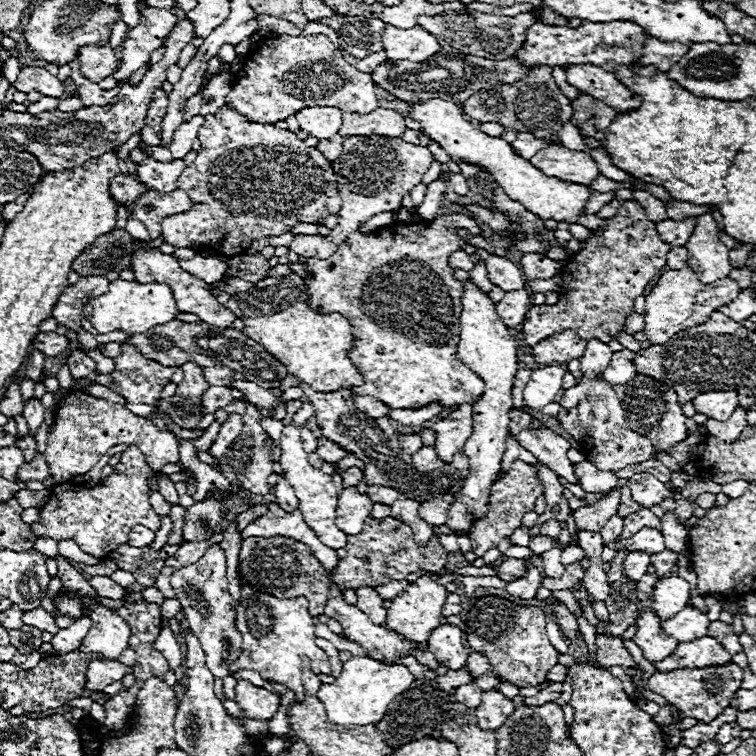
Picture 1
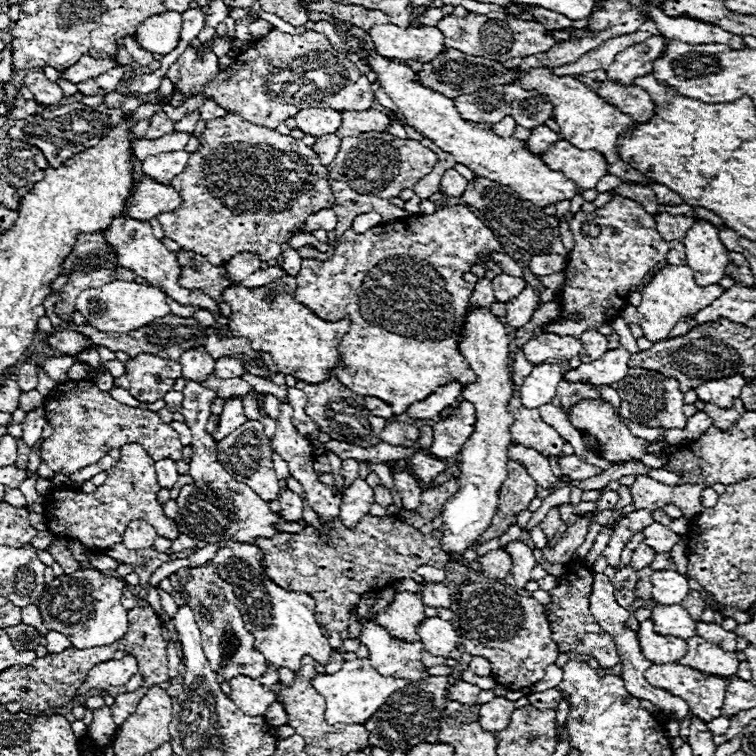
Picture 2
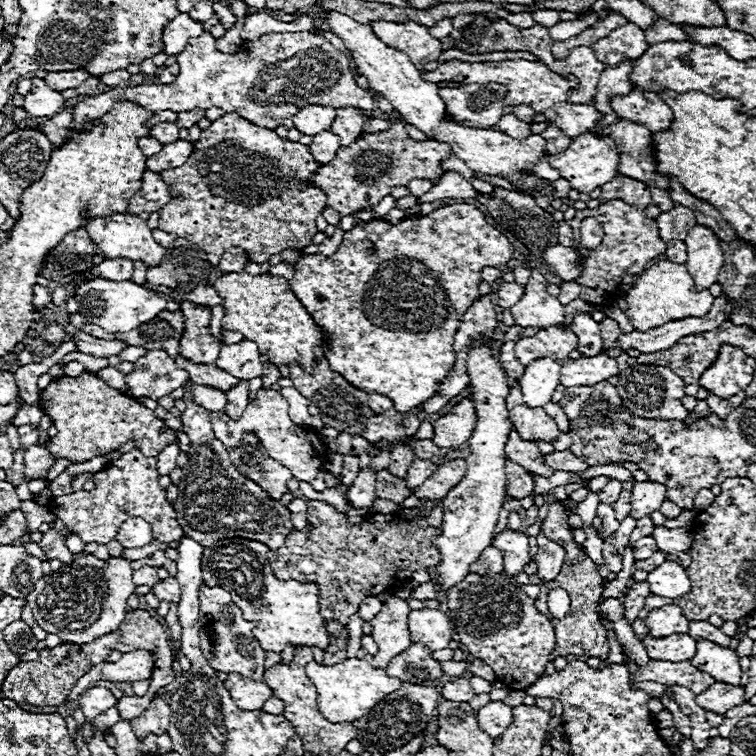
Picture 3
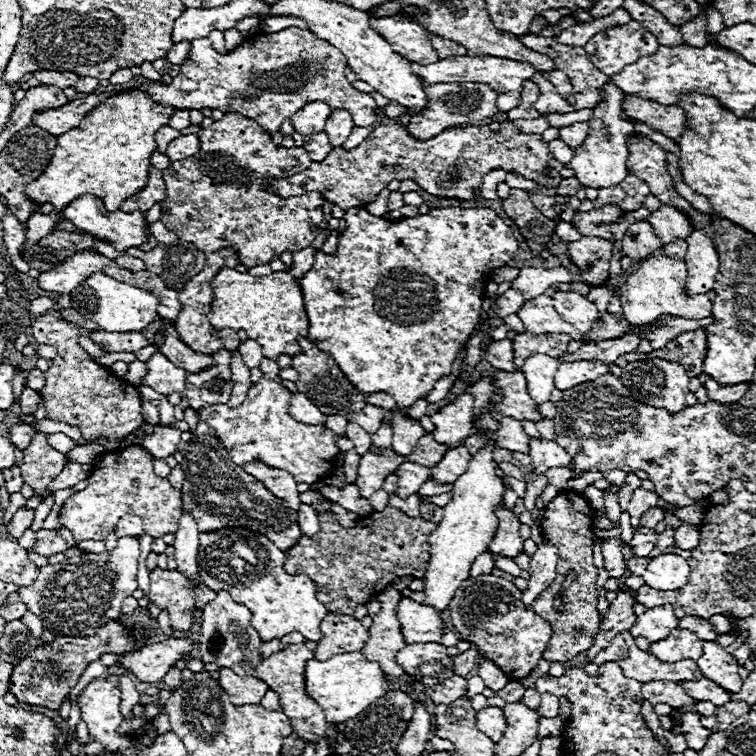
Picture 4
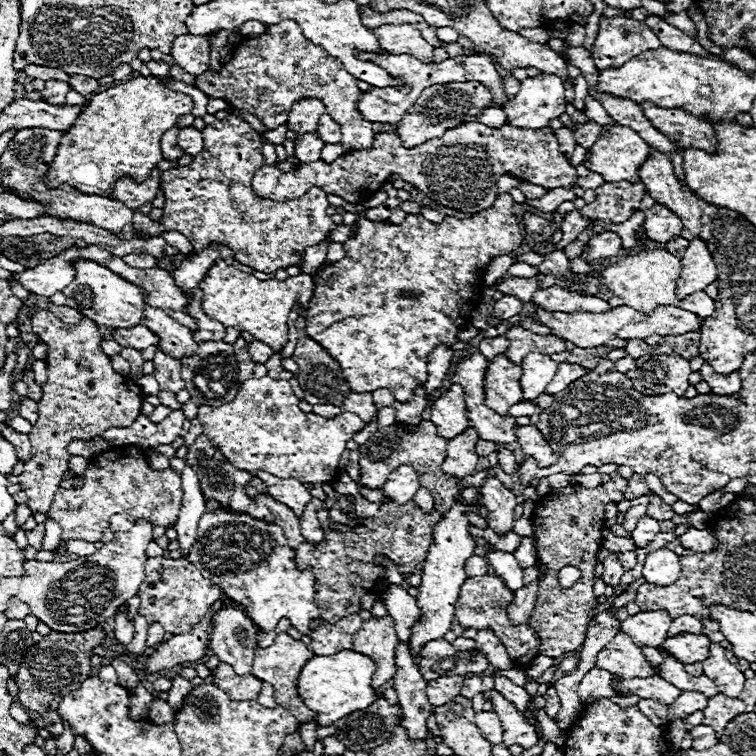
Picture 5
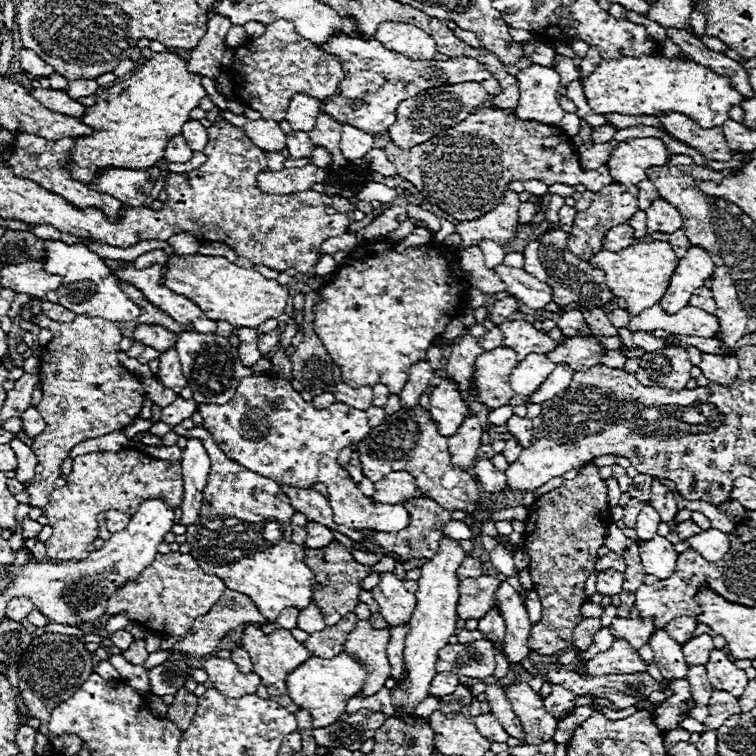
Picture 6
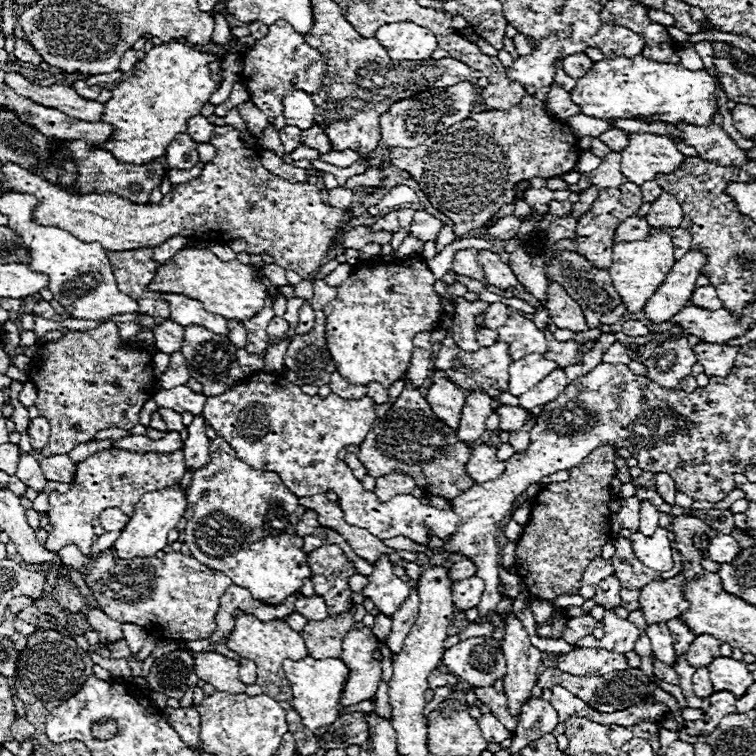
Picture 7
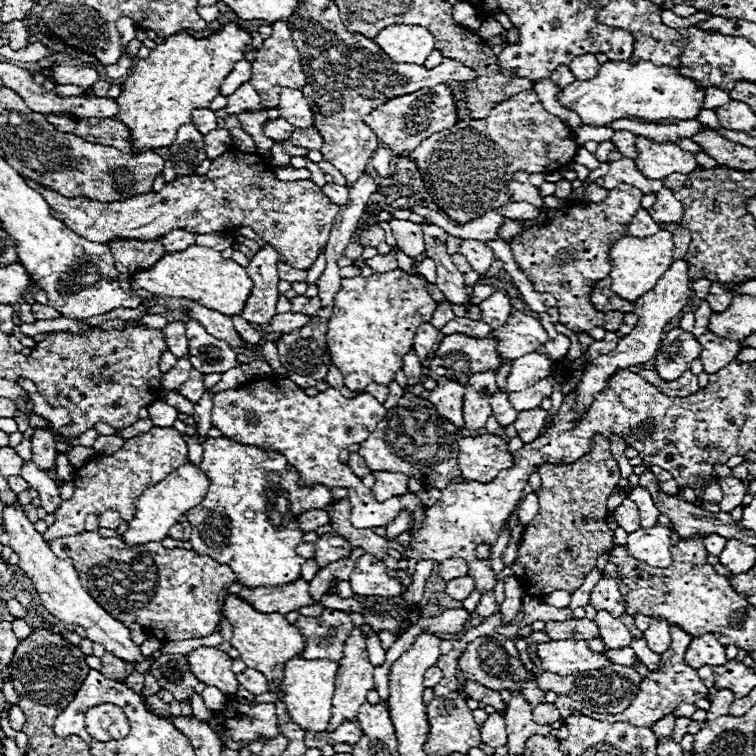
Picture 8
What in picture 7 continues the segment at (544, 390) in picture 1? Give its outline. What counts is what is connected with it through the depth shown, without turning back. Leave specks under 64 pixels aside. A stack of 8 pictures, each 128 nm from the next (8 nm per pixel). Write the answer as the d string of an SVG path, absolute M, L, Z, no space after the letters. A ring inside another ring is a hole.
M526 354L526 358L514 360L510 364L510 394L524 394L542 382L542 378L546 378L546 374L550 374L554 368L558 368L556 362L544 358L544 354Z

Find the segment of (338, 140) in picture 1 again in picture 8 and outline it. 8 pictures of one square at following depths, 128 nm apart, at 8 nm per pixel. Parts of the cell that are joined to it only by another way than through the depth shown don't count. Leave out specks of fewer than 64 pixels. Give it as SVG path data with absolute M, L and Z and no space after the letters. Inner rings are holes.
M284 118L268 120L264 126L264 134L272 140L290 140L292 132L294 132L294 126L290 122L286 122Z

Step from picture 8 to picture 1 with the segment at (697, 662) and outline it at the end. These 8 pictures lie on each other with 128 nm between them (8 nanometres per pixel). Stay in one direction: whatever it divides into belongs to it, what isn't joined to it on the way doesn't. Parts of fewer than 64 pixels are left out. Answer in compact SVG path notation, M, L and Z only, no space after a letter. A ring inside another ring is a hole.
M642 612L638 616L636 626L638 626L638 630L636 630L634 642L636 642L636 646L640 646L644 658L650 662L658 662L658 660L670 656L674 652L674 648L678 646L678 640L674 640L672 636L662 632L660 620L654 612Z

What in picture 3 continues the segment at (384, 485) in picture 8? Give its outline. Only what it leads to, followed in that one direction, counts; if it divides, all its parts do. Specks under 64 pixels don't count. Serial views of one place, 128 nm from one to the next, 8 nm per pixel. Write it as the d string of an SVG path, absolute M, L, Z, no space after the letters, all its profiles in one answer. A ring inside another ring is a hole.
M414 458L414 462L410 464L410 470L408 470L408 486L410 488L418 488L424 480L428 480L434 472L438 470L438 464L430 462L430 460L420 460L420 458Z

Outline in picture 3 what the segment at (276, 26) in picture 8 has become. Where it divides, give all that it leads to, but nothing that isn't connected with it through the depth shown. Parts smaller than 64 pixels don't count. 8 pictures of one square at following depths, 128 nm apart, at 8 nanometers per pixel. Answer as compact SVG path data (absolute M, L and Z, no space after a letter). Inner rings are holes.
M206 32L200 38L190 38L186 48L178 54L178 66L180 74L172 84L142 84L142 86L124 86L124 88L114 88L104 94L88 96L84 102L78 102L74 108L74 124L72 128L82 126L86 120L94 120L104 116L106 112L112 110L116 102L136 102L138 106L158 112L158 110L172 110L172 112L184 112L184 110L194 110L194 108L222 108L224 112L238 112L242 118L248 122L254 122L256 126L274 130L278 128L286 118L292 118L302 106L310 102L318 102L318 106L352 106L360 110L374 110L374 96L360 88L356 80L352 78L352 68L350 60L344 52L336 50L324 36L312 34L312 32L272 32L264 34L258 40L244 42L236 54L222 54L214 48L214 38L210 32Z

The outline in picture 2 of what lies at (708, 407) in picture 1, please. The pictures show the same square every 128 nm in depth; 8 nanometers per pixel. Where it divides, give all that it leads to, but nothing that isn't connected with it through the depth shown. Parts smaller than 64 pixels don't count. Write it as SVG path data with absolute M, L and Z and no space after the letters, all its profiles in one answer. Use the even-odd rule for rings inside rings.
M734 374L730 378L720 378L720 382L706 382L698 386L698 390L694 392L702 402L710 402L722 410L728 410L734 404L734 400L740 396L744 384L746 382L742 380L742 376Z

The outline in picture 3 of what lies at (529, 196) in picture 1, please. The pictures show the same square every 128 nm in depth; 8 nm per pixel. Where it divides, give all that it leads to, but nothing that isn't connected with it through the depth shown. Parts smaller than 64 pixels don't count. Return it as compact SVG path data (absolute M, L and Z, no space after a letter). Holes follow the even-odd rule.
M328 12L328 16L322 18L322 24L344 42L344 46L352 52L352 56L358 64L358 72L368 78L370 86L380 96L390 100L390 104L406 118L408 124L412 124L414 128L424 132L430 140L446 142L450 146L452 154L456 158L464 160L470 170L482 172L488 176L502 176L512 186L518 186L522 192L530 192L530 190L540 192L546 186L552 186L552 182L530 174L530 170L544 156L546 142L540 134L534 134L524 140L514 140L514 138L510 138L498 130L492 130L492 128L466 128L466 126L450 120L450 116L446 112L446 104L438 94L438 84L426 82L420 76L420 70L408 60L406 54L400 54L398 50L382 44L376 38L376 34L372 32L370 24L360 24L360 22L352 20L350 16L336 14L336 12Z

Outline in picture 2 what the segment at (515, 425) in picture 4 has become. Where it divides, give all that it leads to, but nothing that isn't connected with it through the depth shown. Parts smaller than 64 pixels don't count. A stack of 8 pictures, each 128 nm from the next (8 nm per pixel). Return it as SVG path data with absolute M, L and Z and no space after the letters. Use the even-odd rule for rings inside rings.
M516 444L516 446L510 446L508 458L522 462L522 466L526 466L526 470L530 470L530 476L534 478L534 482L538 482L538 486L544 490L552 490L552 486L558 482L558 478L550 470L550 462L536 450Z

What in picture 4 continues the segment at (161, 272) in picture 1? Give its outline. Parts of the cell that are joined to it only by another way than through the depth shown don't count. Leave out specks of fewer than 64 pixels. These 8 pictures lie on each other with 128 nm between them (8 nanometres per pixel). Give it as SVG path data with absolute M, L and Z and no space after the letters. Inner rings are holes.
M82 196L78 198L78 204L70 204L64 212L62 212L64 218L68 218L76 228L80 230L88 230L94 238L102 240L102 242L108 242L114 246L114 250L128 250L128 248L140 248L144 242L148 242L148 234L144 230L144 212L122 212L122 210L116 210L116 212L106 212L104 210L104 204L100 198L94 198L94 196Z

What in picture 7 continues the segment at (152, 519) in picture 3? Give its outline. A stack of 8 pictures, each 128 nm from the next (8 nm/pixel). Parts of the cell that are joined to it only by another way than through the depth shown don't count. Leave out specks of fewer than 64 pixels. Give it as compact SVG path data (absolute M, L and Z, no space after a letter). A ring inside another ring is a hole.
M102 450L98 454L92 454L90 458L76 464L76 476L66 494L50 492L48 496L48 518L52 524L52 532L46 540L46 550L58 552L60 548L68 544L76 544L82 554L90 556L90 538L92 532L92 520L100 516L106 508L122 508L126 516L134 514L134 506L138 504L140 496L154 490L172 488L174 484L180 484L182 476L186 472L184 466L184 454L182 450L174 454L156 454L156 452L132 452L132 450Z

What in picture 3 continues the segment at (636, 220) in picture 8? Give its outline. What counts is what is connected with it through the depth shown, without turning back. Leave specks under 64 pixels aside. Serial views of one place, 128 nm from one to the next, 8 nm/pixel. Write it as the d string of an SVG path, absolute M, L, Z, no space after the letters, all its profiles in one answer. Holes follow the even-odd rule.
M584 218L582 220L582 238L580 244L582 248L596 248L604 238L604 230L602 224L596 218ZM552 246L548 250L544 250L542 254L546 270L560 276L564 282L576 280L580 274L580 268L576 264L578 254L574 252L574 248L566 248L566 246Z

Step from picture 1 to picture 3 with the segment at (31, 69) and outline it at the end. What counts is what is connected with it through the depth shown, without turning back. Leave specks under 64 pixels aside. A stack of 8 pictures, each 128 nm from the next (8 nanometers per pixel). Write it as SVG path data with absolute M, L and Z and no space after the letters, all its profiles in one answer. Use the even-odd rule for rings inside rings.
M32 78L32 88L24 98L24 108L28 116L54 116L64 108L64 98L58 90L52 90L42 78Z

